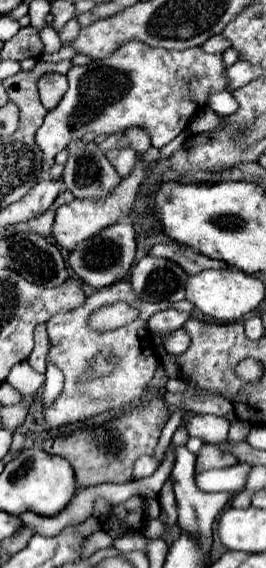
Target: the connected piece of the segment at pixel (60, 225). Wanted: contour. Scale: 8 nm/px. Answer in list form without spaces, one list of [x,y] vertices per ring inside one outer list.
[[[137,162],[133,174],[125,180],[121,180],[121,184],[117,186],[117,192],[113,192],[113,196],[109,196],[109,200],[101,200],[101,204],[93,204],[91,200],[73,200],[71,204],[63,204],[57,208],[55,214],[55,222],[53,222],[53,238],[57,240],[57,244],[65,250],[73,250],[77,246],[77,242],[93,238],[97,232],[101,232],[101,228],[107,228],[109,224],[115,224],[123,212],[127,212],[137,196],[137,190],[141,186],[141,182],[145,180],[145,166],[141,162]]]

